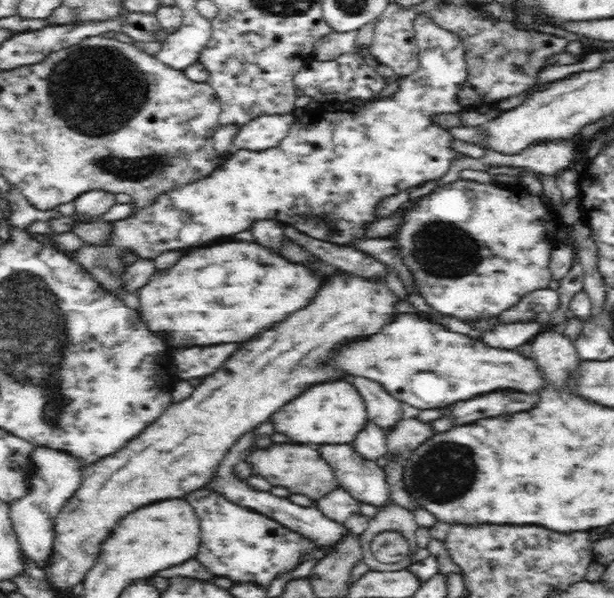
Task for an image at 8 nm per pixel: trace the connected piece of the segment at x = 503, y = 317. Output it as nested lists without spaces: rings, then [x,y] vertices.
[[[539,289],[525,294],[519,303],[503,312],[499,312],[497,320],[499,324],[509,324],[509,322],[525,322],[525,320],[535,320],[535,322],[549,322],[549,316],[559,308],[560,297],[555,289]]]

